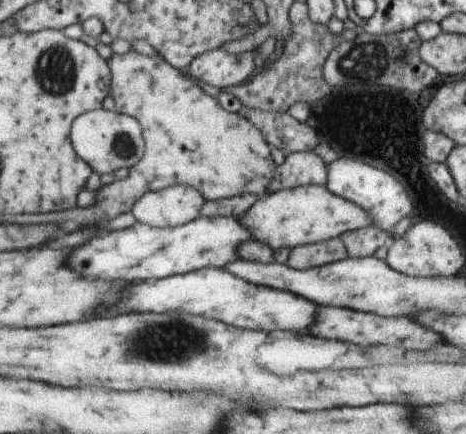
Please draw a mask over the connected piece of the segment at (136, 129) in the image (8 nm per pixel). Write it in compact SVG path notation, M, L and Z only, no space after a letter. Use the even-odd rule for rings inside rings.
M98 109L81 116L79 122L75 122L73 138L79 154L83 154L83 159L100 176L108 173L117 174L125 168L132 170L146 156L147 144L142 123L132 115L121 111Z

